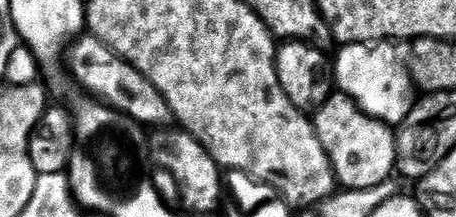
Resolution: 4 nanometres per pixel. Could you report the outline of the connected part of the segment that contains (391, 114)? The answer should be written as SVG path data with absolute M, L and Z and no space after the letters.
M347 44L340 49L337 60L333 64L333 75L335 77L336 91L344 96L350 96L357 101L357 105L364 110L368 116L374 116L376 120L390 126L399 126L407 118L407 114L413 109L415 103L415 85L413 79L409 77L409 65L396 52L393 46L378 46L377 44Z

